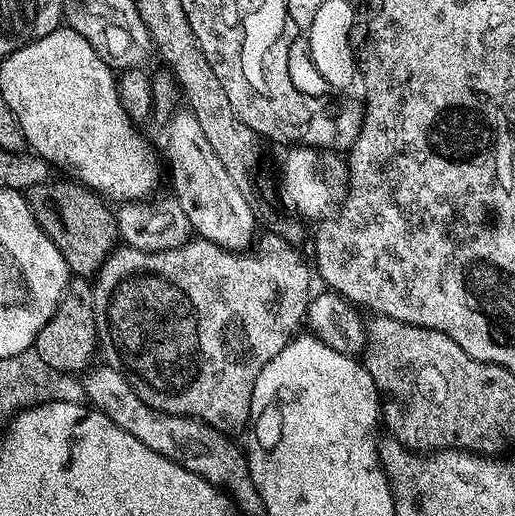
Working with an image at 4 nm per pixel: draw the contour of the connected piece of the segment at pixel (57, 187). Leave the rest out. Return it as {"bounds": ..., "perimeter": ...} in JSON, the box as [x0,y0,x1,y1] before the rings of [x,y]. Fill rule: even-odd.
{"bounds":[26,179,119,279],"perimeter":[[[51,179],[27,190],[26,198],[38,225],[64,255],[71,274],[90,279],[117,246],[119,236],[115,212],[106,207],[107,202],[95,190],[71,182]]]}

